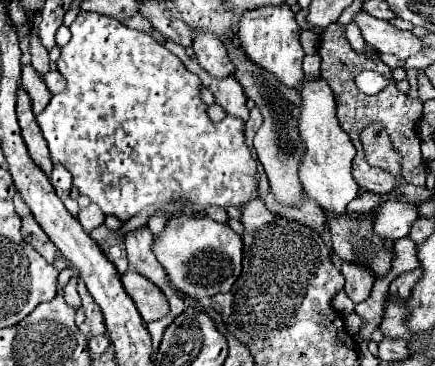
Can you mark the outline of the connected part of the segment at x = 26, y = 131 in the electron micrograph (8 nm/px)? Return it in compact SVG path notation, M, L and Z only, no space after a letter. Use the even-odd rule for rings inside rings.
M19 87L17 91L17 117L19 117L19 125L21 125L21 135L27 143L27 149L29 149L29 155L31 159L47 173L51 175L51 169L53 169L53 163L49 159L49 149L45 145L45 139L41 135L41 129L35 121L35 115L31 111L31 97L27 95L25 89Z

